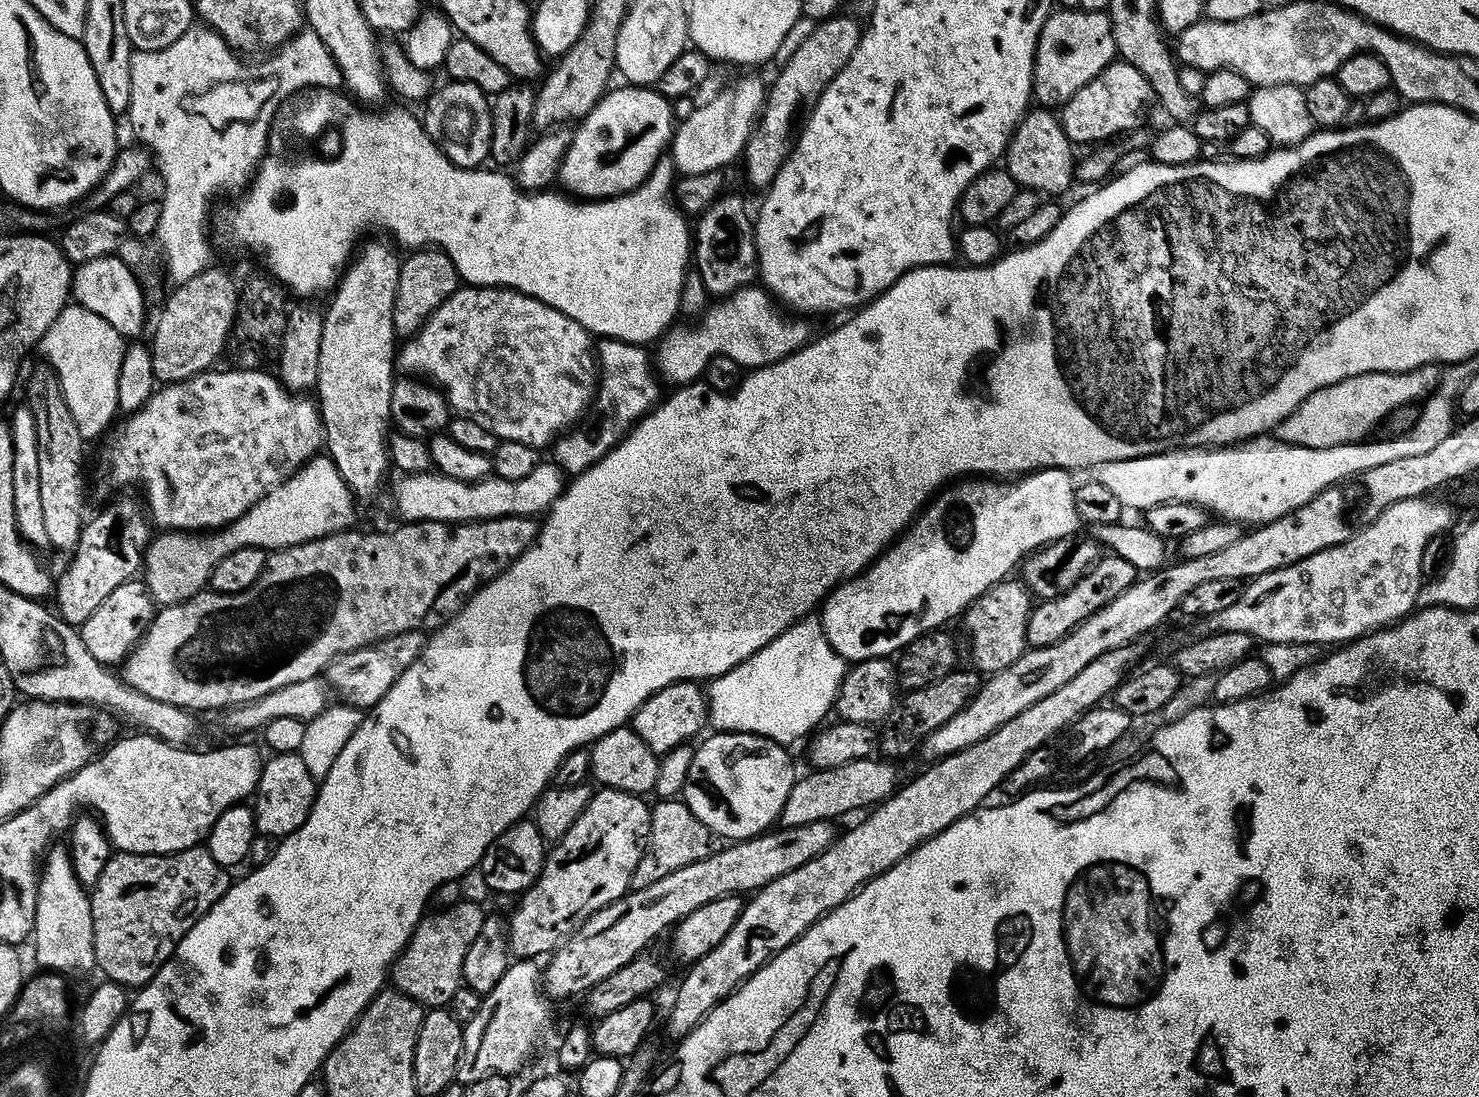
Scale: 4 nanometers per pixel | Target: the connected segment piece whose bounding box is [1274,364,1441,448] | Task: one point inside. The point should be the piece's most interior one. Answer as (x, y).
(1342, 413)

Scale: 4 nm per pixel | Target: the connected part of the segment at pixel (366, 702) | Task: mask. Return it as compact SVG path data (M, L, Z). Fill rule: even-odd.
M406 630L402 634L394 634L384 640L375 640L373 644L350 650L329 662L326 669L327 687L333 693L336 691L345 705L371 710L380 701L382 694L386 694L386 690L390 690L390 686L398 682L402 670L406 670L406 666L410 666L410 662L418 658L418 654L424 648L425 639L423 632Z

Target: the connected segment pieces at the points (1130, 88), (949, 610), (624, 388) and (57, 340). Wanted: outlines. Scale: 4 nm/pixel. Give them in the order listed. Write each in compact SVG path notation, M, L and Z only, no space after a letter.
M1117 58L1093 80L1086 82L1082 90L1075 92L1074 98L1061 104L1058 115L1066 138L1070 138L1074 146L1099 146L1111 141L1111 136L1120 138L1137 128L1145 127L1144 119L1151 114L1152 108L1154 109L1154 97L1150 82L1142 71Z
M1041 468L1039 472L1030 472L1017 476L1007 482L1000 478L964 478L955 486L948 486L937 491L920 515L908 525L906 531L892 547L885 548L884 553L869 568L864 569L859 576L853 576L852 579L845 580L844 583L839 584L837 588L833 588L824 597L818 615L830 646L834 646L834 650L846 662L879 660L891 657L893 654L899 653L910 642L917 640L919 636L925 636L927 632L947 625L944 623L947 620L954 619L955 616L957 619L964 609L973 604L988 588L993 588L998 581L1011 577L1013 575L1012 567L1015 564L1017 567L1025 556L1029 556L1037 548L1042 548L1046 544L1053 544L1056 540L1067 540L1077 535L1079 528L1076 527L1081 527L1082 521L1076 509L1076 484L1074 479L1072 480L1072 476L1073 473L1067 468Z
M604 338L595 345L594 355L598 365L594 407L587 418L575 425L574 430L557 436L550 445L551 459L569 477L590 470L594 462L614 450L614 446L622 442L624 435L662 399L662 384L658 379L653 357L645 345Z
M75 302L64 305L58 318L54 318L50 330L46 330L46 334L40 340L39 351L44 351L44 356L48 359L45 361L56 371L62 386L62 394L66 398L66 406L70 406L70 414L74 414L74 422L84 435L85 441L92 442L92 439L111 422L112 415L118 412L118 372L125 347L125 337L120 336L118 330L114 330L114 326L106 322L106 318L98 318L98 314L86 310Z

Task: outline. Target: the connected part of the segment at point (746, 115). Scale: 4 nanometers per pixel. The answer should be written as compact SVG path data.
M744 76L736 80L725 92L720 92L709 104L701 103L690 118L675 125L670 159L677 173L706 174L710 170L727 169L731 160L741 159L748 136L752 133L760 110L764 107L766 84L756 76Z

